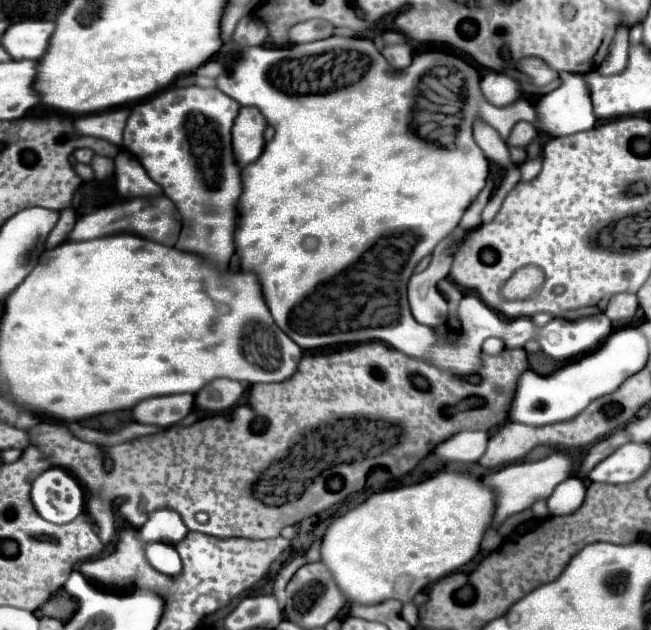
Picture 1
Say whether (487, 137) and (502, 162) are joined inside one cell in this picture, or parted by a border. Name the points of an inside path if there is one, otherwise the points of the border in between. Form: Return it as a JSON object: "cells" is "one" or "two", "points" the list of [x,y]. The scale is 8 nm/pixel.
{"cells":"one","points":[[497,148]]}

